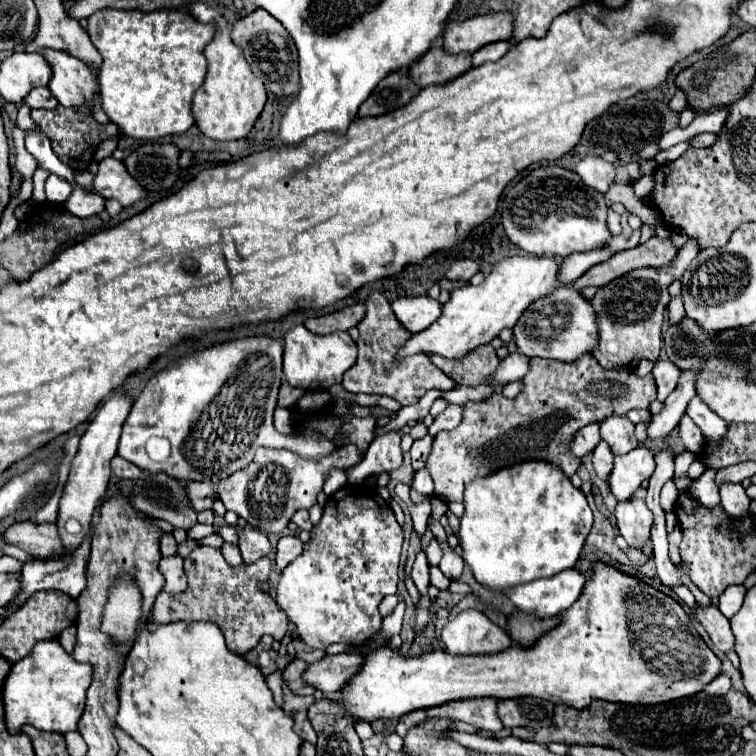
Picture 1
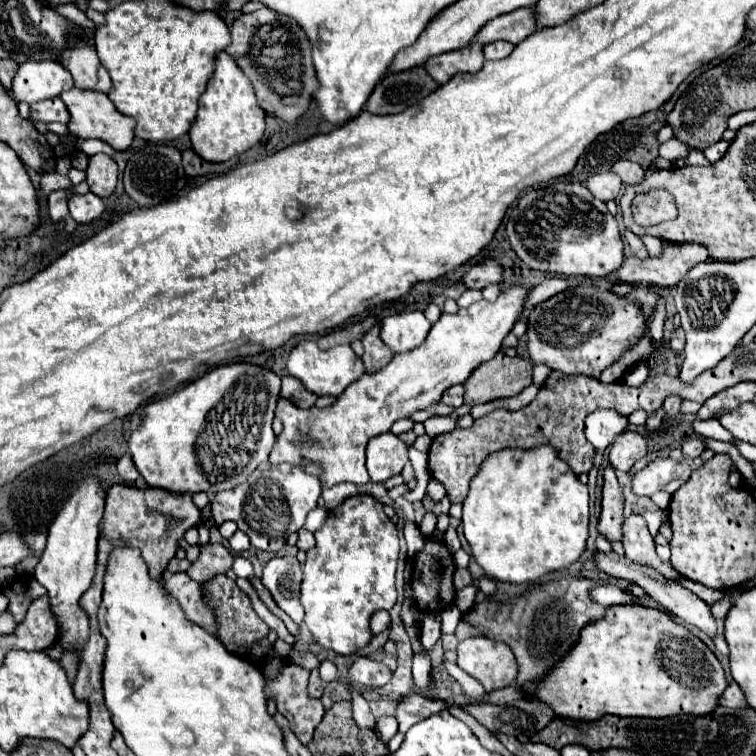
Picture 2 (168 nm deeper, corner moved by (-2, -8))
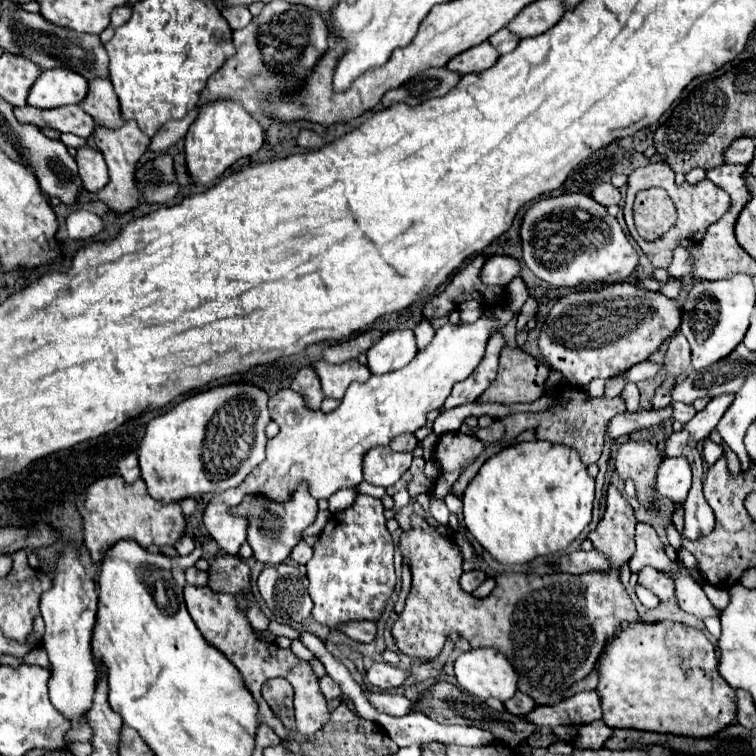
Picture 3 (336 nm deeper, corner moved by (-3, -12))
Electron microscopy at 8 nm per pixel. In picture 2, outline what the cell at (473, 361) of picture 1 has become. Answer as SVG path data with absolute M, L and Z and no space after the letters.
M497 352L491 362L481 364L465 382L465 404L485 404L497 398L509 398L519 394L533 382L533 364L521 356L513 358L513 376L511 376L511 358Z

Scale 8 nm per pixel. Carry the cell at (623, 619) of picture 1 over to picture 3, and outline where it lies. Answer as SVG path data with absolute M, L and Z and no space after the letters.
M630 622L606 644L598 660L596 694L602 704L602 722L610 728L636 728L682 736L710 736L734 720L732 700L736 690L718 672L716 650L696 628L676 622Z

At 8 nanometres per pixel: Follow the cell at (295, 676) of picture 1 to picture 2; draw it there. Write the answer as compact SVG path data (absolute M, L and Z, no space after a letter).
M311 670L311 678L309 678L309 696L311 696L311 698L321 698L325 686L327 686L327 682L321 680L319 670Z

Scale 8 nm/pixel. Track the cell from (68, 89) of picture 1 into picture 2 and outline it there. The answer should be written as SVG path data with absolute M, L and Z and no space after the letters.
M73 88L69 92L61 94L61 100L67 104L67 110L71 114L71 122L69 122L69 134L77 136L77 138L99 138L103 142L107 142L111 148L115 148L117 152L125 150L131 142L133 142L133 130L135 130L135 120L131 120L129 116L123 116L115 110L115 106L111 104L111 100L101 94L101 92L87 92L87 90L79 90Z

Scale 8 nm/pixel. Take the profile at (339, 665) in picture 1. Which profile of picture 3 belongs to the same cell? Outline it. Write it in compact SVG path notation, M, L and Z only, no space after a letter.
M380 662L366 670L366 680L370 686L380 690L392 690L406 680L406 670L400 670L388 662Z

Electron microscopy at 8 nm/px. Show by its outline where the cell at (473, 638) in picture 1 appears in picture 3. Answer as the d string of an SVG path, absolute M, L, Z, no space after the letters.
M472 648L462 652L454 662L454 674L464 690L482 700L494 696L504 702L518 690L516 670L496 648Z

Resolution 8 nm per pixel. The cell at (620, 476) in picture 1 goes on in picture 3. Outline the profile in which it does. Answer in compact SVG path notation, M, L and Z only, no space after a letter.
M664 458L656 474L656 494L672 502L684 502L690 490L690 464L686 458Z

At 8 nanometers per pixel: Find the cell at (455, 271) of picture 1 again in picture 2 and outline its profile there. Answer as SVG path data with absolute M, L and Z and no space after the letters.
M483 260L463 276L463 284L475 290L483 290L489 284L499 284L501 280L503 280L503 266L497 260Z

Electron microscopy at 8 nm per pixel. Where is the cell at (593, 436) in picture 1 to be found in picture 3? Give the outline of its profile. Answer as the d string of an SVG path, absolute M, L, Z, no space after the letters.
M668 406L664 410L640 410L640 412L622 412L622 414L616 414L606 424L606 436L612 438L612 440L616 440L616 438L626 436L626 434L632 434L636 430L656 426L656 424L668 420L672 416L670 412L672 410Z

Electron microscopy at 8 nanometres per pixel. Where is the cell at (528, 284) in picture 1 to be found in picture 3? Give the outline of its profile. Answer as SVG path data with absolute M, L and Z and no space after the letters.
M490 310L472 324L448 322L440 326L434 340L420 350L408 366L388 374L374 374L364 384L352 382L340 408L332 410L332 414L310 410L298 392L276 392L268 404L270 416L280 426L280 432L268 440L266 460L248 474L248 480L244 480L240 488L230 488L210 500L204 512L204 526L210 536L228 554L238 552L240 544L246 542L246 522L244 518L230 516L228 508L240 504L248 492L258 492L272 500L288 500L296 486L306 480L310 484L310 494L320 500L330 498L342 488L356 488L364 480L364 454L378 444L388 444L400 434L422 428L426 424L426 414L444 406L454 384L466 380L478 368L496 326L498 318Z

